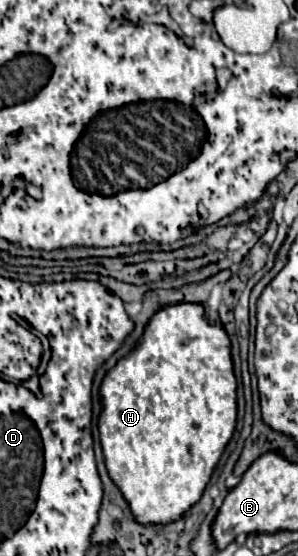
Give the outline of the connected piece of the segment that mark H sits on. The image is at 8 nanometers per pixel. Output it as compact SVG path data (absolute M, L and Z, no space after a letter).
M183 303L183 305L171 305L161 309L159 313L153 315L151 323L147 325L143 339L137 349L133 349L125 359L121 359L103 379L101 383L101 399L103 399L103 413L99 417L99 433L101 433L101 445L103 445L103 455L105 455L105 465L109 471L109 477L113 483L117 483L119 491L125 495L125 501L129 503L129 509L133 511L133 517L137 523L175 523L193 507L199 503L227 443L233 437L235 425L237 425L237 397L235 397L235 375L233 375L233 361L231 361L231 343L227 333L223 331L221 325L211 325L205 307L203 305L193 305L193 303Z

